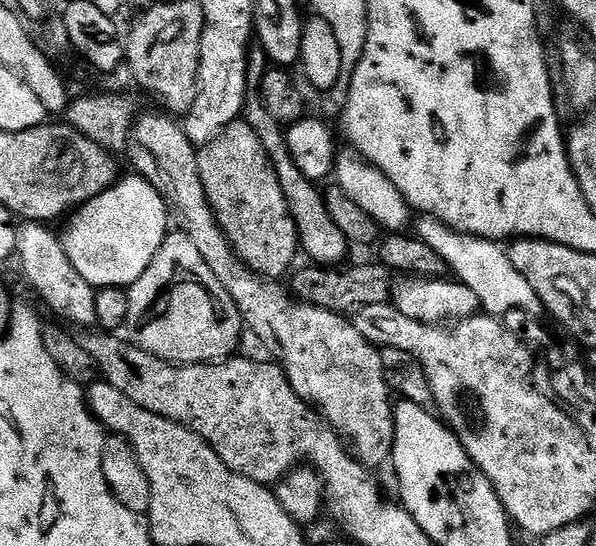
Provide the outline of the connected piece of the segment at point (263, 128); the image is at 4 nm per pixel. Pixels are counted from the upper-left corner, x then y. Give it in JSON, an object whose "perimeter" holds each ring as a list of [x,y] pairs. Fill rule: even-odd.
{"perimeter":[[[250,49],[249,63],[247,64],[247,84],[249,85],[249,90],[253,92],[245,95],[243,118],[244,121],[249,123],[249,127],[257,133],[263,148],[267,148],[267,156],[273,161],[273,167],[279,176],[279,184],[287,196],[289,216],[297,229],[297,241],[304,257],[306,254],[310,258],[308,261],[318,267],[333,268],[345,262],[343,261],[345,253],[351,250],[351,244],[343,236],[339,224],[335,224],[335,220],[331,220],[331,214],[325,203],[325,195],[319,189],[318,183],[305,176],[300,171],[299,164],[295,164],[289,147],[286,127],[277,122],[275,116],[271,116],[271,112],[267,112],[260,93],[257,93],[261,89],[261,81],[265,71],[270,69],[270,66],[271,63],[268,56],[261,49]]]}

